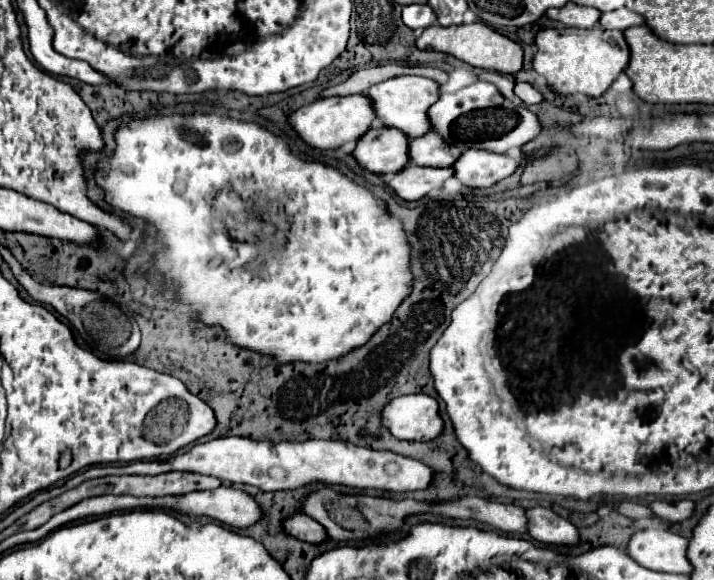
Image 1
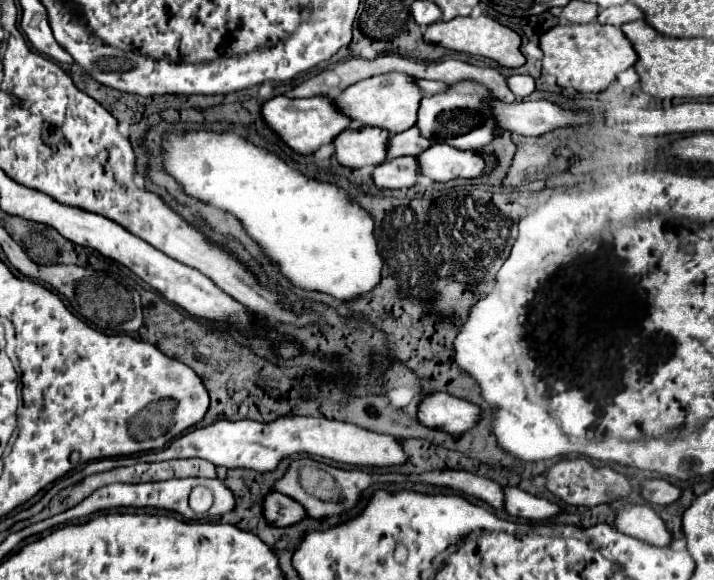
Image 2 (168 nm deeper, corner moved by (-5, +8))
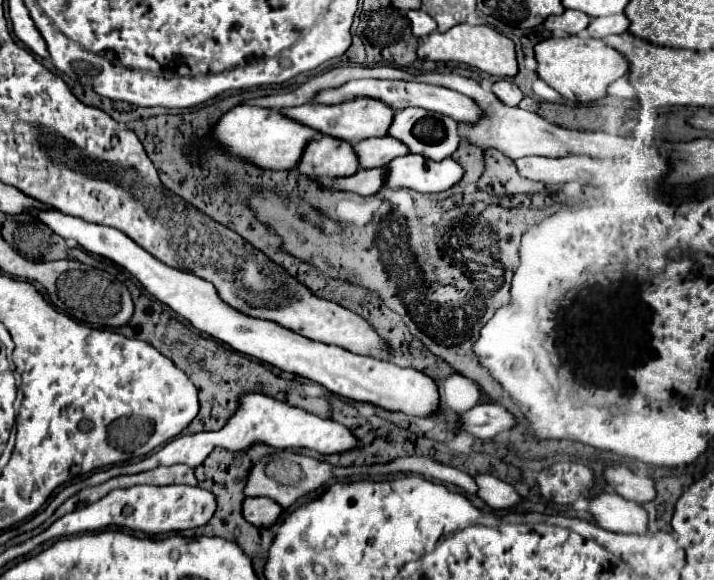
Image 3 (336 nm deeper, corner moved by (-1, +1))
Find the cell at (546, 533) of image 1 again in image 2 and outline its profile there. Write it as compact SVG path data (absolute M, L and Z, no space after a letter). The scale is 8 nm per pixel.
M504 486L504 510L510 516L526 518L526 520L548 520L560 512L560 508L544 498L532 496L520 488Z

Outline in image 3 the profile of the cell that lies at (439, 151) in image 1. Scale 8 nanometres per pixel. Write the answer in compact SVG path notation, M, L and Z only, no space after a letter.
M374 137L368 141L360 141L354 145L354 149L360 157L360 167L364 167L364 169L384 167L392 159L404 157L410 153L410 149L394 137Z

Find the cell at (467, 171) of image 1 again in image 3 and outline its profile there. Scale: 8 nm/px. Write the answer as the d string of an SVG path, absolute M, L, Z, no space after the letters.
M404 155L404 157L396 157L396 161L390 161L386 165L388 169L388 181L386 187L406 187L406 189L414 189L418 193L440 193L450 189L452 185L456 185L462 177L464 177L464 167L460 163L456 163L454 159L444 159L444 161L432 161L424 155Z

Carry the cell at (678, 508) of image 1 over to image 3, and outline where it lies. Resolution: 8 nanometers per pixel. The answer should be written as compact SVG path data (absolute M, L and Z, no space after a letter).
M608 467L604 471L604 477L608 481L608 485L614 483L616 493L636 501L640 505L650 503L652 499L656 499L656 483L650 477L638 477L636 473L632 473L626 467Z

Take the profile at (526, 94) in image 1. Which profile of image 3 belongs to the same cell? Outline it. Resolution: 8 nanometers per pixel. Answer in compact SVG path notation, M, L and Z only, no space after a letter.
M500 79L498 83L492 85L492 91L496 93L496 97L500 97L500 101L504 101L506 105L518 105L524 99L524 93L510 81L510 79Z

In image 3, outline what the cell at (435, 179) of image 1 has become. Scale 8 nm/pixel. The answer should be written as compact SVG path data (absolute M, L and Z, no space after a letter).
M384 167L360 169L346 179L338 179L336 183L324 181L322 187L338 187L338 189L344 189L344 191L350 191L350 193L370 197L370 195L376 195L386 185L386 177L388 177L388 169L384 169Z

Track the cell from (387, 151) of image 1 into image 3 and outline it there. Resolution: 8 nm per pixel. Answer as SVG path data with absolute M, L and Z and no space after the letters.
M320 135L308 143L298 171L306 177L348 177L360 169L354 145Z

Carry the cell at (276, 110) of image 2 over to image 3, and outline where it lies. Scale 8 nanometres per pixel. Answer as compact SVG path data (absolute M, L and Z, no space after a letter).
M238 105L222 115L222 119L216 123L212 137L232 155L238 155L246 161L252 161L258 167L264 169L294 169L302 155L304 147L320 135L316 129L310 129L302 123L292 121L284 113L276 109L256 107L256 105Z

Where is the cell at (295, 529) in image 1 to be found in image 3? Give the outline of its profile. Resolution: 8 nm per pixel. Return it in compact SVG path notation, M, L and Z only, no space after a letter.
M256 497L256 499L246 499L244 501L244 519L248 519L252 525L258 527L272 527L280 515L282 515L282 507L266 497Z

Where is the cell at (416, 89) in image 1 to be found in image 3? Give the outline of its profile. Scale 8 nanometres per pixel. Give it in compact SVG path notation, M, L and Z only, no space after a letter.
M354 97L354 99L342 101L342 103L336 103L336 105L308 103L308 105L292 107L292 109L286 109L284 115L300 121L300 123L304 123L304 125L308 125L324 135L344 139L350 143L360 143L369 137L386 137L396 111L390 105L386 105L384 101L378 101L372 97Z

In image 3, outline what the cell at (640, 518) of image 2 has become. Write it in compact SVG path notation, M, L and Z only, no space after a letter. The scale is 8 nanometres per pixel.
M600 493L590 501L590 513L596 523L612 533L648 533L648 513L616 493Z

